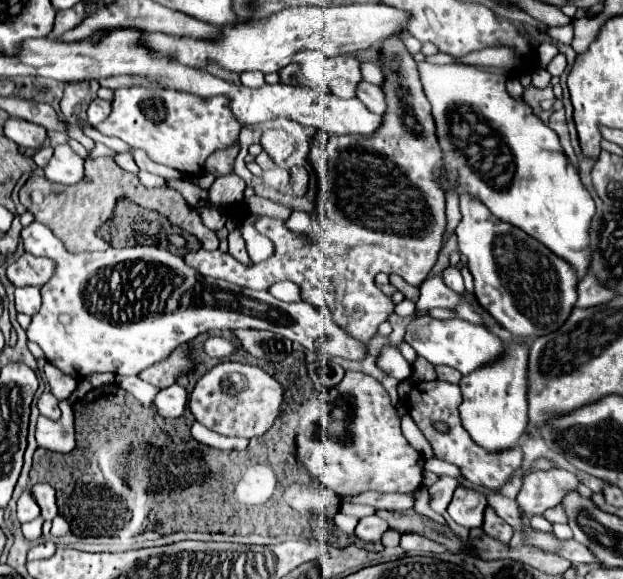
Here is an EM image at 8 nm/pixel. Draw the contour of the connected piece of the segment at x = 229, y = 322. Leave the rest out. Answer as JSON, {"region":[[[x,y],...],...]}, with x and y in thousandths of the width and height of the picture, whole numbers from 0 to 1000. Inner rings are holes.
{"region":[[[61,382],[48,385],[45,392],[35,392],[35,416],[39,416],[39,430],[42,430],[45,437],[77,444],[77,447],[83,447],[83,451],[90,454],[90,468],[87,468],[83,482],[67,496],[67,530],[64,530],[64,537],[51,547],[51,558],[48,558],[45,572],[42,572],[42,575],[45,575],[45,585],[55,589],[55,592],[61,592],[61,596],[67,599],[67,606],[74,610],[77,627],[90,630],[100,644],[116,648],[116,651],[128,651],[128,655],[132,655],[132,651],[138,651],[138,648],[144,648],[144,644],[222,648],[222,644],[231,641],[234,634],[241,634],[241,630],[247,630],[247,627],[254,627],[254,623],[260,623],[260,620],[270,620],[292,592],[308,589],[315,579],[321,579],[321,575],[327,575],[327,572],[356,572],[356,568],[369,568],[369,572],[376,572],[376,568],[437,572],[437,575],[453,579],[453,582],[459,582],[459,585],[465,585],[465,589],[478,589],[478,592],[488,596],[491,603],[498,603],[498,606],[504,606],[504,610],[517,610],[517,613],[520,613],[520,610],[523,610],[523,613],[546,613],[546,617],[555,617],[555,620],[581,620],[581,617],[587,613],[584,592],[565,585],[555,572],[549,572],[549,568],[530,551],[526,541],[498,530],[498,523],[488,523],[488,520],[482,520],[482,523],[456,523],[456,520],[446,520],[443,513],[437,513],[430,503],[388,499],[388,496],[382,496],[382,492],[376,492],[376,489],[356,485],[356,482],[324,478],[318,468],[311,468],[308,461],[302,461],[292,444],[286,444],[286,440],[279,440],[279,437],[273,437],[273,434],[266,434],[266,430],[254,430],[254,427],[199,427],[199,430],[186,430],[186,427],[177,427],[173,434],[138,434],[138,437],[119,440],[119,437],[106,434],[106,430],[103,430],[103,420],[100,420],[90,406],[83,406],[83,399],[74,396],[74,392],[71,392],[67,385],[61,385]],[[103,544],[112,547],[109,558],[103,558],[103,554],[96,551],[96,547],[103,547]]]}

